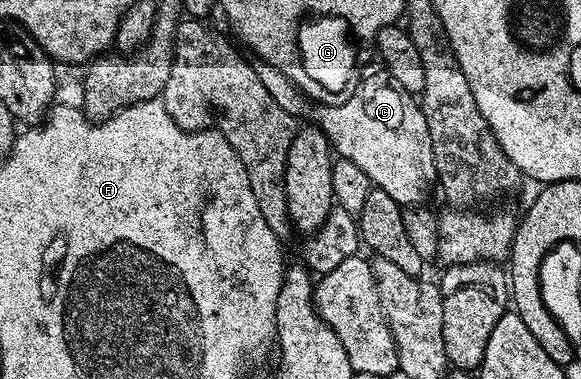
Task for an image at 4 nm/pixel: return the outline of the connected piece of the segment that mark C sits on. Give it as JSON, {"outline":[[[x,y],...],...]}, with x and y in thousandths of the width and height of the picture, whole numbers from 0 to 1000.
{"outline":[[[444,153],[432,158],[434,179],[444,195],[444,208],[451,214],[465,256],[472,259],[480,280],[492,298],[513,319],[535,319],[547,332],[551,346],[566,372],[566,385],[573,401],[589,420],[608,425],[616,446],[623,446],[637,467],[642,491],[676,520],[687,541],[725,544],[744,493],[752,485],[752,438],[747,435],[745,385],[740,369],[740,346],[735,338],[730,293],[721,269],[702,240],[692,235],[685,214],[678,214],[661,172],[642,161],[630,174],[621,174],[618,203],[604,237],[606,251],[585,277],[551,277],[546,280],[522,232],[499,214],[482,182],[475,182],[463,164]]]}

